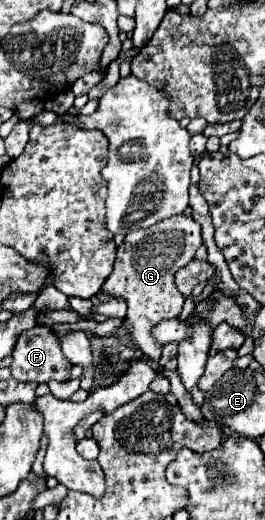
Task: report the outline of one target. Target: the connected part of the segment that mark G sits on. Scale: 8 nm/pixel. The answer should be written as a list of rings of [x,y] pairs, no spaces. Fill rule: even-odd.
[[[174,215],[152,227],[130,231],[124,237],[124,243],[118,247],[114,271],[102,285],[100,293],[122,297],[128,303],[128,315],[124,323],[126,333],[150,361],[160,361],[162,357],[162,343],[152,337],[152,329],[164,319],[178,317],[185,302],[185,297],[176,291],[176,287],[172,287],[174,273],[194,259],[194,253],[200,245],[200,225],[188,215]]]

